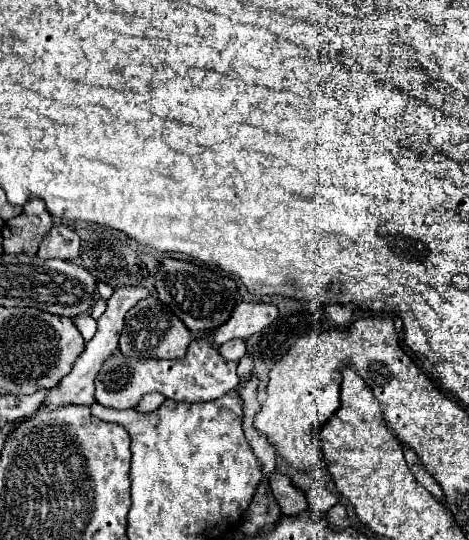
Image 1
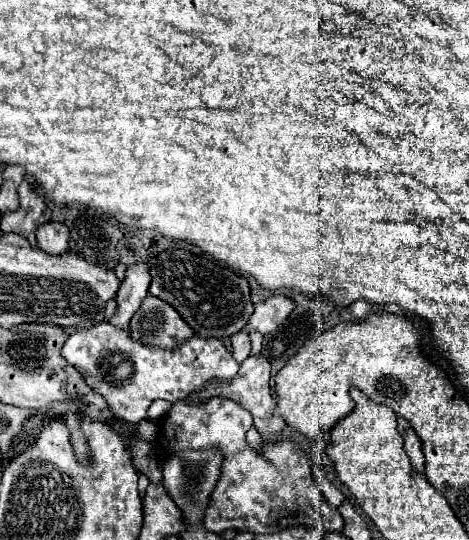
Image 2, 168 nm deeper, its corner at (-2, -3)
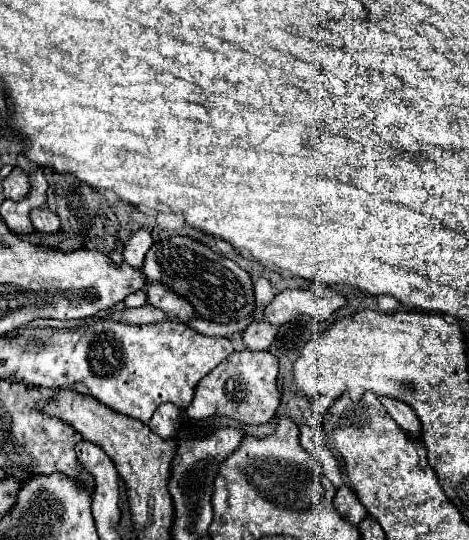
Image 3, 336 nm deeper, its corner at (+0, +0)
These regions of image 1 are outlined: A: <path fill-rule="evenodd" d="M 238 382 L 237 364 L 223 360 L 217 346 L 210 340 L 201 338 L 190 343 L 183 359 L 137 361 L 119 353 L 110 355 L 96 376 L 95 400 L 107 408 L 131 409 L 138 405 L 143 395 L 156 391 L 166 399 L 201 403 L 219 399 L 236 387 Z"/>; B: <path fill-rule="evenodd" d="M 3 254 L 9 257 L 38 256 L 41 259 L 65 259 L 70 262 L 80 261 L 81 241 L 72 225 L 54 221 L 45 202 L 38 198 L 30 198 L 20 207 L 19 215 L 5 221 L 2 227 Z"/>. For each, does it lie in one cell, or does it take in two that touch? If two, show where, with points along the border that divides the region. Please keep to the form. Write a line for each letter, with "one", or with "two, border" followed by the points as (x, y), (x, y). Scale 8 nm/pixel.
A: one
B: two, border (54, 221), (47, 234), (40, 241), (36, 252), (37, 255)

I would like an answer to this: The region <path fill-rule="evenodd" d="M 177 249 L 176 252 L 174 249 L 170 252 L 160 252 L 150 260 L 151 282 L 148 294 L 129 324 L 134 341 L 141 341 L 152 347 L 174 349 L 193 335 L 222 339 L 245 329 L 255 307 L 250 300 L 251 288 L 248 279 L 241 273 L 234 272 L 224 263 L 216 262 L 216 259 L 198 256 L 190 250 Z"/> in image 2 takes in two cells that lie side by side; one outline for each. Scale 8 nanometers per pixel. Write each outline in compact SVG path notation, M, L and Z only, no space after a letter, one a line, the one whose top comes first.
M174 249L160 252L150 260L148 293L173 306L195 335L222 339L245 329L255 307L250 300L248 279L216 259L177 249L176 252Z
M149 293L131 319L129 330L134 341L167 349L195 335L173 306Z

